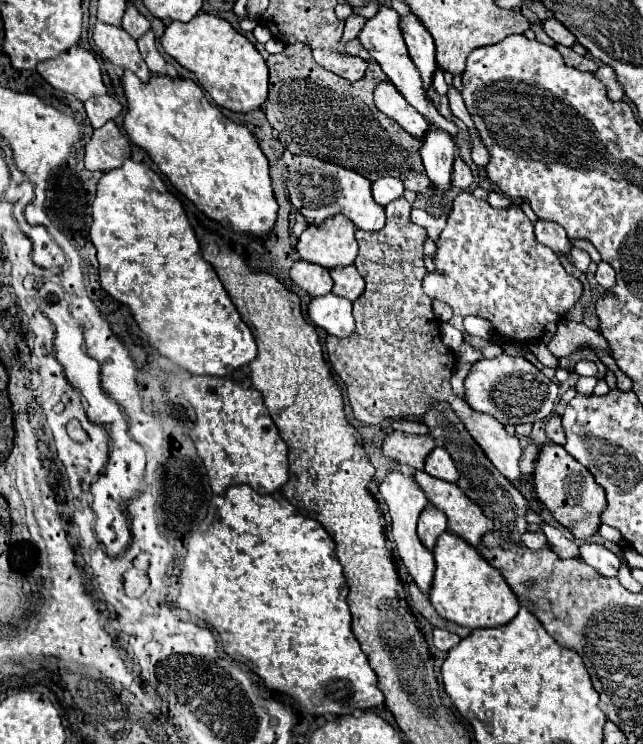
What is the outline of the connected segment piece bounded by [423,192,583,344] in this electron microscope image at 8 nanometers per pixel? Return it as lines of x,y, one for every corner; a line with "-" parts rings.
459,192
453,200
451,216
439,238
435,266
439,272
431,272
423,280
425,294
447,302
457,316
473,314
489,320
499,338
523,344
541,340
545,324
559,322
559,318
583,294
583,284
565,272
555,252
535,240
533,222
521,212
517,204
509,206
507,210
497,210
485,200
477,200
469,192

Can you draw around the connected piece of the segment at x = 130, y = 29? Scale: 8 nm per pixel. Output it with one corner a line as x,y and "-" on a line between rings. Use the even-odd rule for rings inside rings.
127,4
125,16
123,16
123,30
137,40
145,32
149,32
149,28
151,28
149,20
145,16
141,16
133,4

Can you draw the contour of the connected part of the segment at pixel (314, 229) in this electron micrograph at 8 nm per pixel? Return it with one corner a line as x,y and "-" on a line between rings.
335,214
321,224
311,224
299,236
297,252
303,260
323,268
351,266
357,256
355,224
343,214

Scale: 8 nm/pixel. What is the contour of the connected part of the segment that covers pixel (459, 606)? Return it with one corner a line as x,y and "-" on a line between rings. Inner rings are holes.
443,532
437,538
433,556
435,574
429,590
429,600
433,608
439,612
439,616
459,626
467,626
471,630
503,626
517,616
521,604
513,590
507,586
503,576
463,538
459,538
453,532

